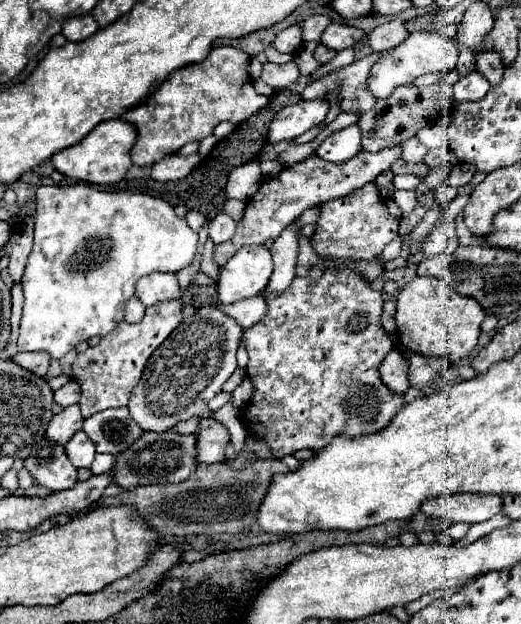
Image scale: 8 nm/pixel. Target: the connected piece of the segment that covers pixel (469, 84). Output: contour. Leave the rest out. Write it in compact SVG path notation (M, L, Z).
M477 71L469 73L467 77L459 79L459 83L455 83L453 87L453 97L457 103L465 103L465 101L479 101L481 97L485 97L485 93L489 91L489 83L485 81L485 77L481 77Z

